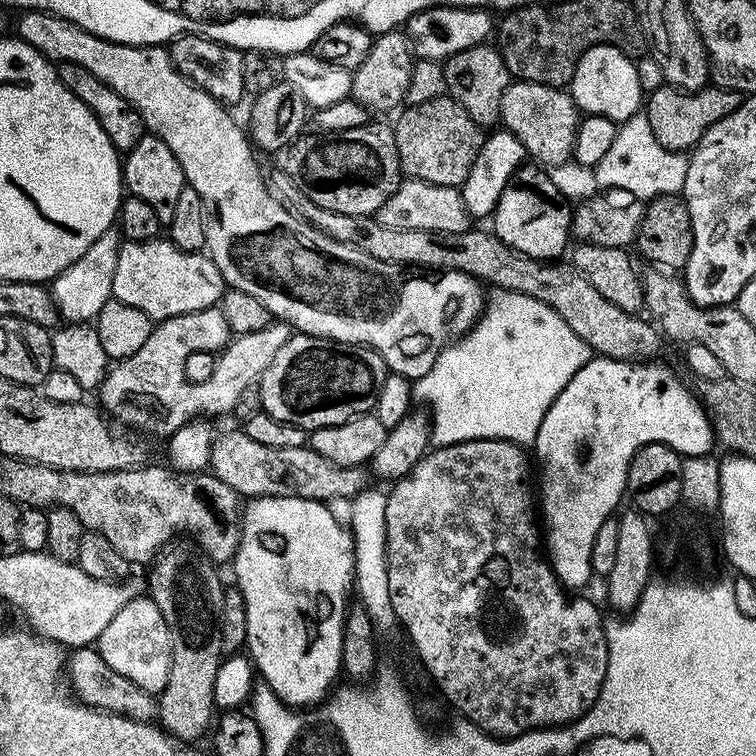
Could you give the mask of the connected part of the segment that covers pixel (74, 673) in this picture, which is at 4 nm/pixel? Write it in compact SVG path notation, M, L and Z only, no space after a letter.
M95 647L74 648L67 653L66 680L74 693L75 699L88 708L97 708L99 712L112 712L116 716L125 716L143 724L151 724L157 719L157 697L153 693L142 690L134 682L130 682L130 678L122 678L122 674L118 674L118 670L110 670L110 666L106 666L106 662L100 657L100 653Z

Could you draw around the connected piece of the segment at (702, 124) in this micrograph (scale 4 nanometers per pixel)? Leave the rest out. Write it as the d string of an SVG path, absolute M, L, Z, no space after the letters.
M663 83L660 88L647 93L646 115L650 130L654 130L654 138L658 138L658 142L666 146L666 150L687 153L696 147L704 131L735 110L741 99L741 93L725 88L709 86L699 88L696 92L684 92L671 84Z

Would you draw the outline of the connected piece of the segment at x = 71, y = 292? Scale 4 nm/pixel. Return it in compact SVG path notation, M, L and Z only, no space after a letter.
M108 229L87 248L78 262L72 263L51 281L52 300L55 302L57 313L65 321L69 323L91 321L101 312L102 306L111 299L121 243L119 233L115 229Z

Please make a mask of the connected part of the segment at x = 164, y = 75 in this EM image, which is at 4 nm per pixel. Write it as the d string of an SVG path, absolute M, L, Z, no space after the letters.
M24 10L19 13L20 21L15 21L14 32L19 39L24 40L30 46L34 46L34 50L38 50L46 59L53 62L74 62L78 66L86 66L86 70L90 70L90 74L94 74L94 78L102 78L102 82L106 82L106 86L110 86L110 90L118 90L118 94L122 94L122 98L126 98L126 102L130 102L130 106L134 106L134 110L138 110L138 114L144 120L145 129L151 135L162 138L162 142L166 142L166 146L170 146L170 154L174 154L174 158L178 158L178 166L182 166L182 174L184 175L187 187L198 190L198 194L204 203L204 214L206 217L206 245L207 255L218 266L218 270L222 274L225 285L228 288L237 288L238 290L246 290L246 294L258 298L258 302L262 302L262 306L266 306L266 310L270 310L273 317L277 321L284 321L291 325L297 333L306 336L321 336L327 340L337 340L343 344L362 344L366 348L373 348L381 358L389 372L397 372L407 378L407 380L415 382L420 376L425 376L430 370L430 366L434 366L436 355L447 348L453 340L460 339L465 332L475 326L477 320L480 319L480 313L486 307L485 289L482 287L481 281L475 280L473 276L467 276L464 272L445 272L439 274L412 274L409 280L403 280L400 277L402 272L401 265L387 264L378 258L374 258L370 254L366 254L366 250L358 250L358 246L347 244L346 242L338 242L332 236L327 236L321 228L316 228L312 224L301 220L292 209L287 208L285 204L281 204L275 195L270 191L269 185L266 183L266 176L260 173L260 168L256 165L256 158L253 147L250 145L249 137L246 135L245 129L236 125L236 120L231 116L229 109L220 101L215 100L210 94L206 94L206 90L199 88L197 84L191 84L185 76L180 75L180 71L172 65L172 59L168 57L168 48L164 46L149 46L146 44L119 44L113 40L107 40L101 36L96 36L93 32L86 31L85 28L79 28L76 24L71 24L68 20L62 19L60 16L54 16L51 12L37 12L35 10Z

